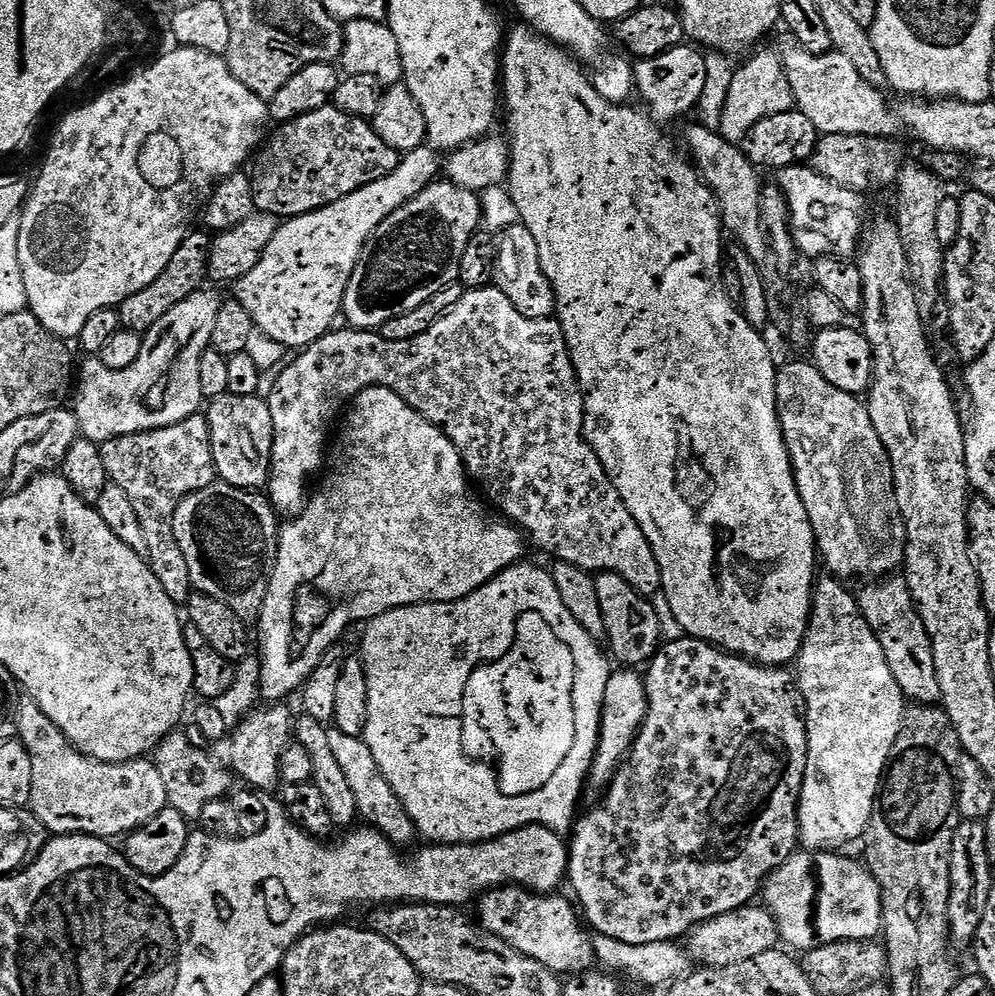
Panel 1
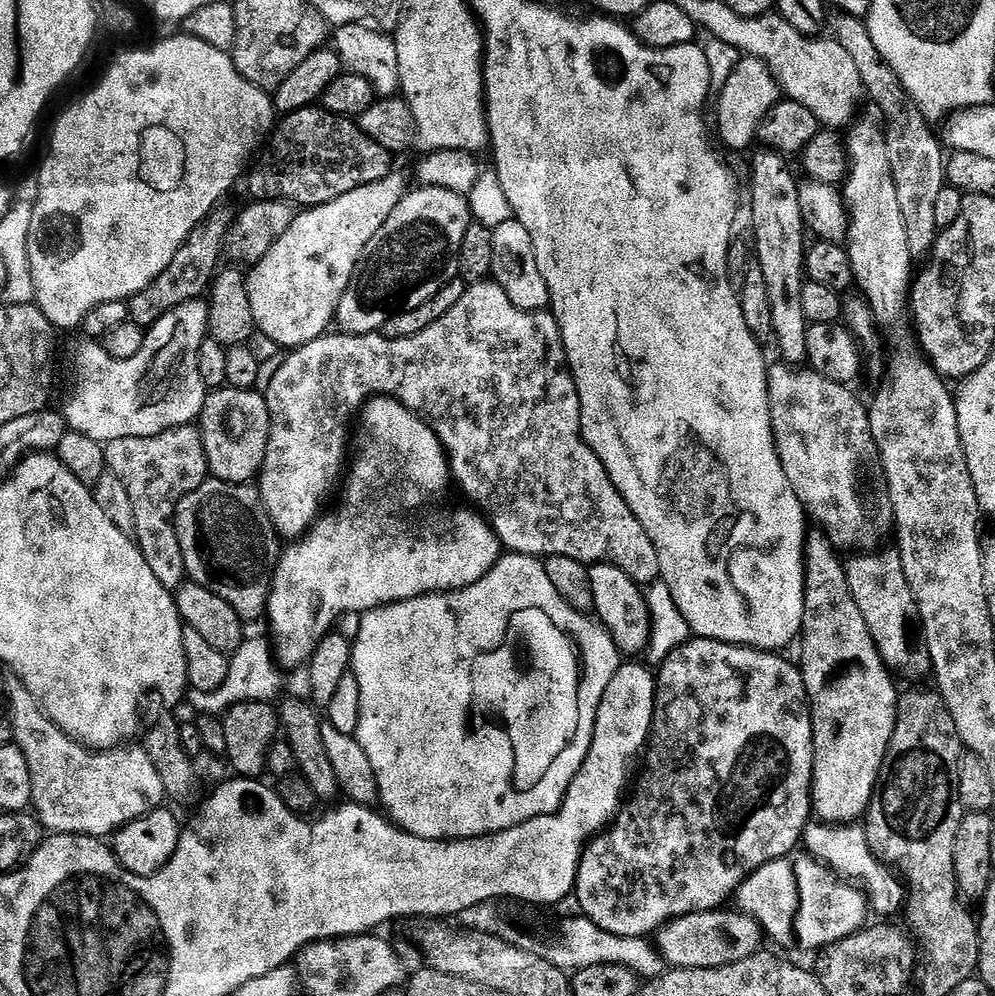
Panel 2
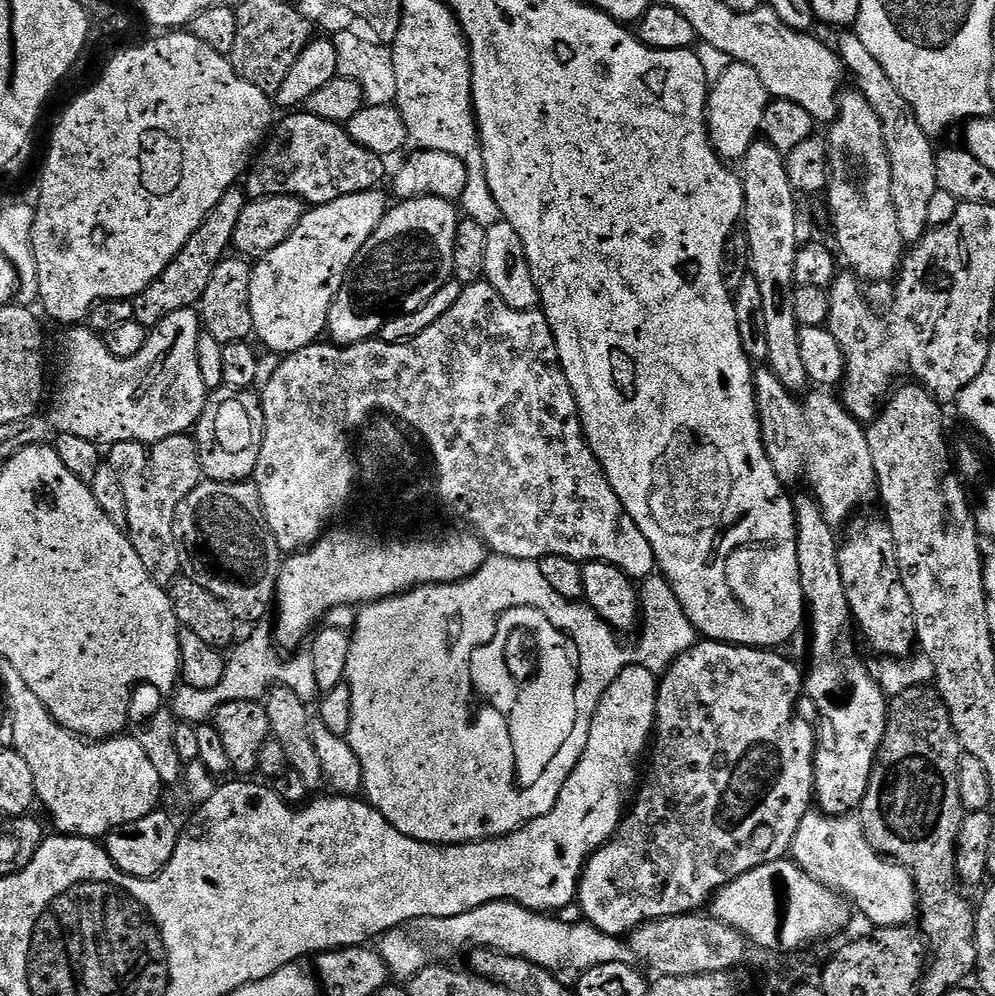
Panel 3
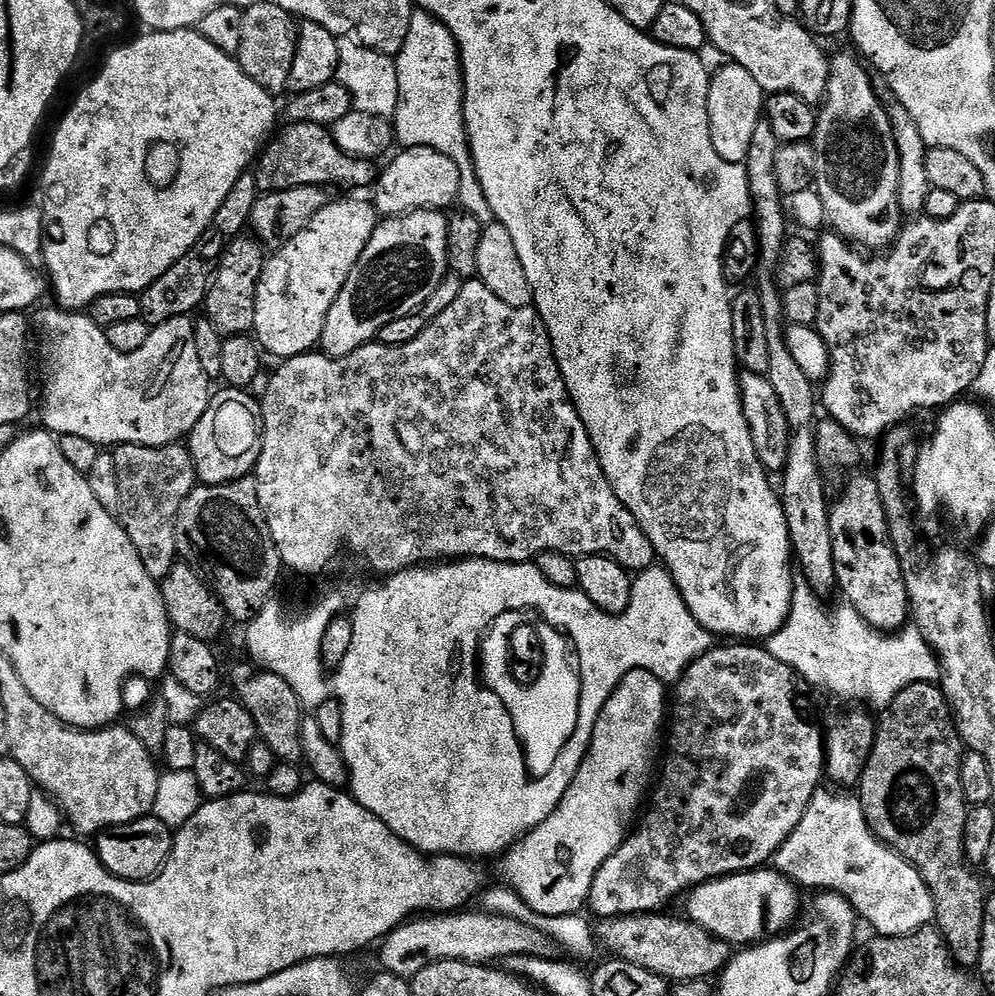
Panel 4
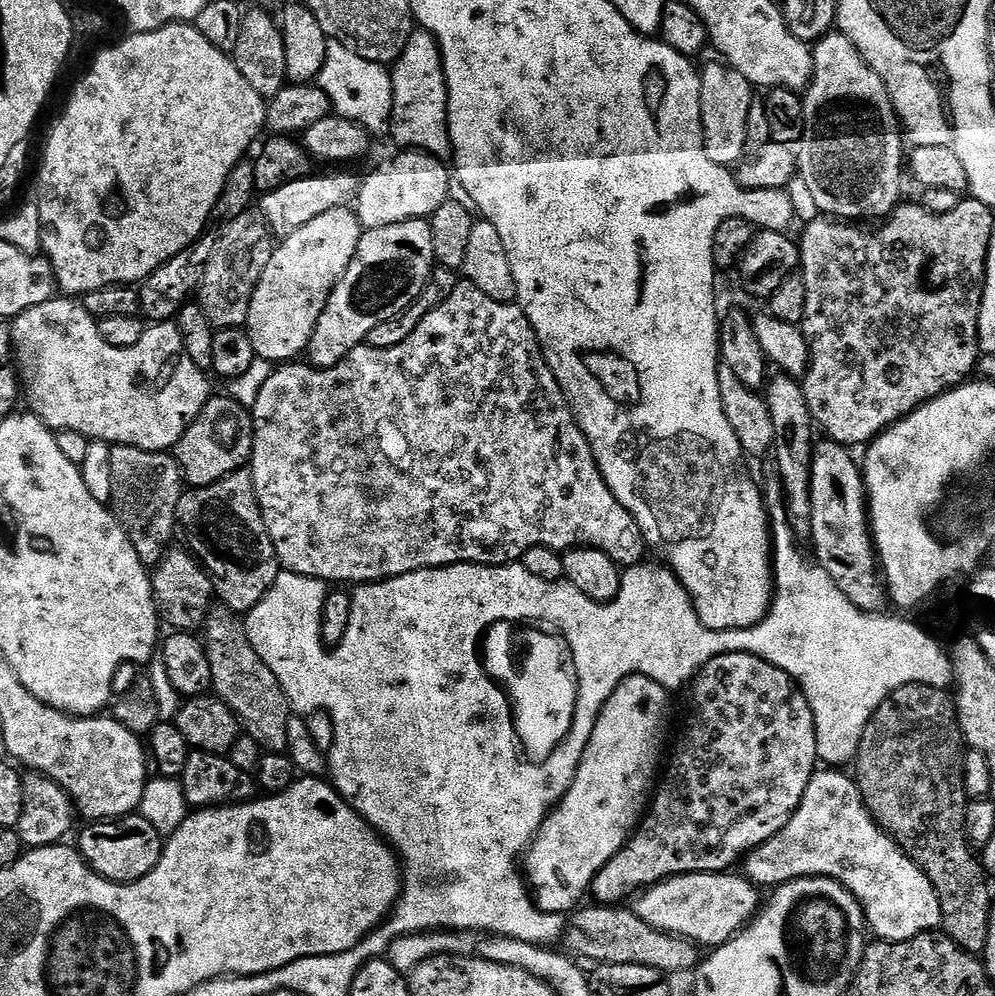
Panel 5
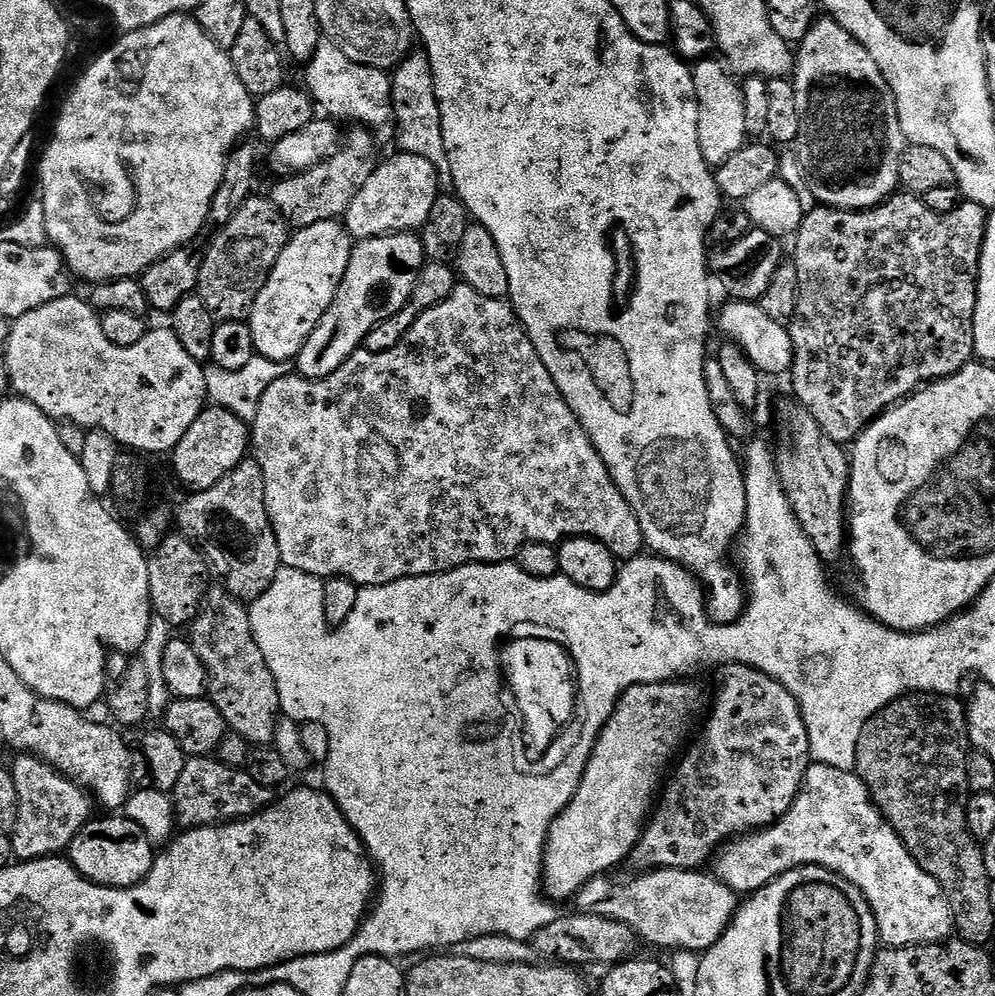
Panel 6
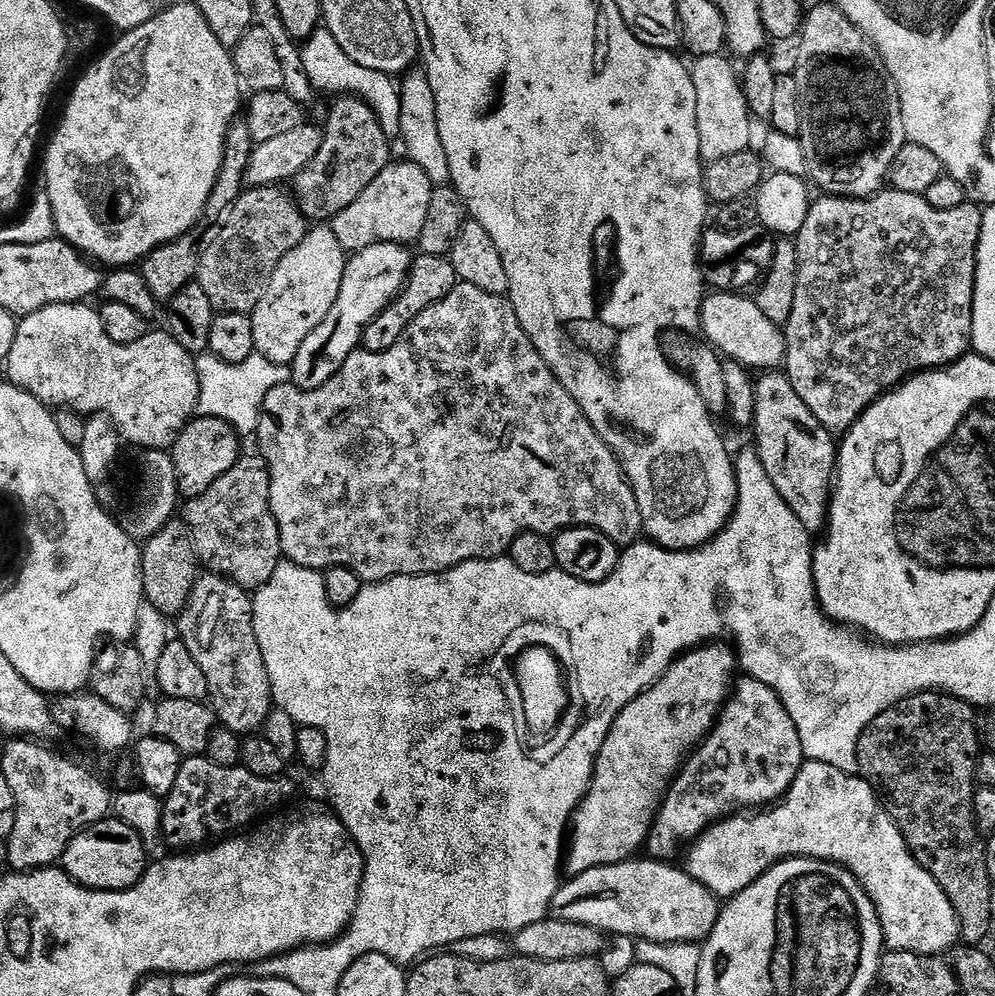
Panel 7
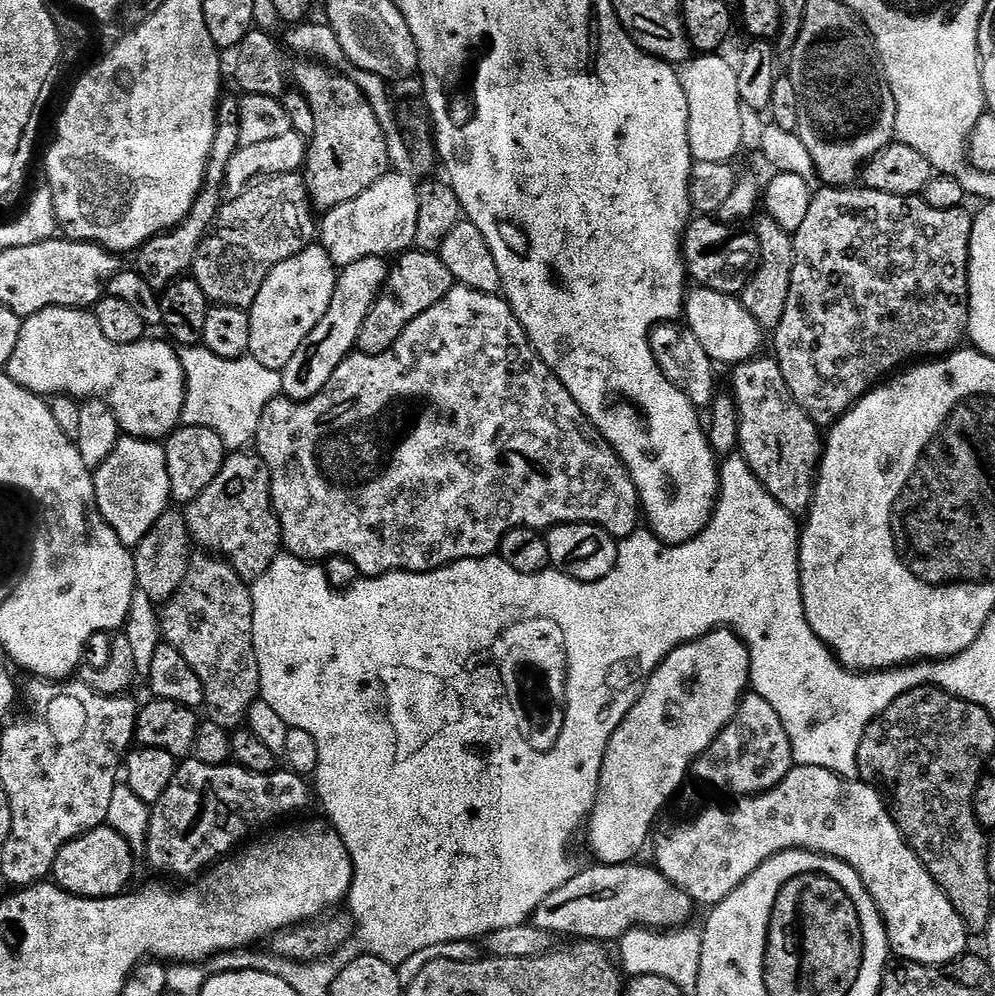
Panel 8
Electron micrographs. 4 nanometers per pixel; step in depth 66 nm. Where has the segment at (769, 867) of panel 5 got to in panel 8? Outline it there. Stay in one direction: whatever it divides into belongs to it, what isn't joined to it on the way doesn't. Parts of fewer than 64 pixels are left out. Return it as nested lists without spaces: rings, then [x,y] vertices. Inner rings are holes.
[[[796,764],[788,771],[786,778],[782,778],[782,782],[768,792],[732,798],[729,801],[729,804],[712,804],[709,808],[702,809],[693,820],[688,820],[677,828],[668,828],[665,832],[657,831],[654,836],[654,867],[668,881],[687,893],[697,905],[715,906],[771,856],[788,852],[791,848],[803,848],[806,852],[823,852],[825,856],[833,856],[860,875],[884,918],[888,947],[893,957],[915,964],[943,966],[959,960],[969,951],[968,927],[962,922],[958,910],[954,910],[950,898],[946,898],[933,876],[904,841],[903,834],[892,821],[889,805],[876,789],[863,782],[850,782],[849,777],[822,770],[822,766]]]

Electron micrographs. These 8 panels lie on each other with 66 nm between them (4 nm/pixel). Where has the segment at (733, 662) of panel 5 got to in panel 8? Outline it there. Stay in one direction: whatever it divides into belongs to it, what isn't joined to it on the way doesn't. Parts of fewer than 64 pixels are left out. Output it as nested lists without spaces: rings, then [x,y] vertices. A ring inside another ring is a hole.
[[[749,690],[740,700],[732,721],[696,760],[694,776],[720,792],[732,792],[728,794],[739,798],[768,792],[786,778],[793,766],[790,738],[786,738],[786,728],[782,726],[778,712],[766,698]]]

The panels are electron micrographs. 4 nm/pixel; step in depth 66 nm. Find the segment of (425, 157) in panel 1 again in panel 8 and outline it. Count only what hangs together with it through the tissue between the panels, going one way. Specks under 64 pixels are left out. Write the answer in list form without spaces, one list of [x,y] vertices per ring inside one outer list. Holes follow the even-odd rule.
[[[322,246],[304,248],[294,258],[286,258],[262,282],[258,298],[247,309],[250,322],[250,346],[252,359],[262,362],[270,370],[280,372],[294,358],[294,350],[302,346],[306,334],[322,322],[336,289],[337,265],[326,254]]]

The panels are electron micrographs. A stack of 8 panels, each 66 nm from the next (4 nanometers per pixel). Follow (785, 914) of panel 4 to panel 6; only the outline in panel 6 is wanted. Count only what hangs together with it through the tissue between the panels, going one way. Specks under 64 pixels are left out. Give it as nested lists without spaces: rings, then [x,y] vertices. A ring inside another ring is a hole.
[[[657,868],[650,872],[632,874],[629,880],[611,880],[611,875],[596,876],[586,886],[578,890],[574,898],[575,911],[586,914],[598,914],[602,918],[610,918],[630,926],[641,941],[653,944],[656,948],[672,948],[681,952],[703,954],[718,942],[718,938],[732,923],[732,917],[738,907],[738,894],[730,886],[726,886],[715,875],[704,870],[686,868]]]

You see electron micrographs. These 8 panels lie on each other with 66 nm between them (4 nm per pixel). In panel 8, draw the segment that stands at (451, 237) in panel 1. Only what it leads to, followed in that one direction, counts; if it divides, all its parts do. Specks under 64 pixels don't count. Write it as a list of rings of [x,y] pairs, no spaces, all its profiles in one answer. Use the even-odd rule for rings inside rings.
[[[379,256],[362,258],[353,264],[343,265],[342,271],[336,277],[334,296],[322,322],[318,322],[318,326],[314,326],[314,330],[306,334],[302,346],[294,350],[294,358],[290,358],[290,362],[286,362],[280,372],[280,391],[287,399],[299,402],[314,398],[326,386],[326,382],[330,382],[339,364],[347,356],[353,355],[362,322],[372,308],[373,301],[380,295],[384,283],[388,281],[389,271],[389,261]]]

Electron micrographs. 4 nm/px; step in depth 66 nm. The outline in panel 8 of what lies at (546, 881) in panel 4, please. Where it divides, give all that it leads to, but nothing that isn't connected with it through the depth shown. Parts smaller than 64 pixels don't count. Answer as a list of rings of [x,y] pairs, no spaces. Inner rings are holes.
[[[714,628],[707,632],[705,636],[699,636],[696,640],[691,640],[689,644],[678,646],[668,657],[660,663],[652,671],[651,676],[644,682],[643,688],[640,690],[640,697],[634,702],[634,706],[626,714],[626,718],[622,718],[622,722],[618,726],[618,730],[614,730],[614,734],[610,738],[610,742],[606,746],[606,754],[602,762],[602,770],[600,771],[600,789],[596,795],[596,801],[592,807],[592,812],[586,821],[586,833],[588,832],[588,848],[597,857],[595,858],[602,864],[626,864],[637,859],[636,856],[644,848],[644,843],[649,843],[650,837],[653,835],[654,827],[652,823],[656,820],[656,815],[663,808],[664,803],[679,790],[684,784],[684,779],[690,776],[693,771],[696,760],[710,746],[710,742],[714,742],[714,738],[718,738],[718,734],[728,725],[734,718],[734,714],[738,710],[740,700],[744,697],[744,693],[749,691],[750,681],[750,658],[748,657],[748,648],[743,640],[732,631],[731,628]]]

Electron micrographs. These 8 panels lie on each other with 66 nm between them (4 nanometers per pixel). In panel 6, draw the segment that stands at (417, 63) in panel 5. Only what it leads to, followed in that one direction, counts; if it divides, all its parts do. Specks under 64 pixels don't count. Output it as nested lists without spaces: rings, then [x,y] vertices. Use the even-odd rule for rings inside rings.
[[[416,50],[405,56],[404,61],[396,65],[390,79],[392,81],[392,109],[396,115],[394,140],[395,143],[400,143],[399,151],[426,158],[437,170],[447,169],[448,155],[442,142],[442,122],[427,55],[423,51]]]

